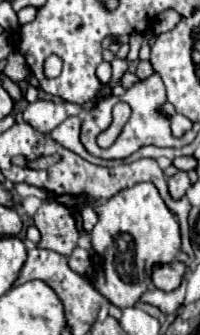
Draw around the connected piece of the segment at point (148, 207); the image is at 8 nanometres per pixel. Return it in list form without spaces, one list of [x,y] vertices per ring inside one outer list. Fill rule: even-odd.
[[[140,182],[118,192],[108,202],[102,202],[98,206],[98,224],[92,230],[92,250],[98,256],[98,276],[92,278],[94,288],[114,306],[128,308],[134,306],[142,298],[142,294],[152,286],[150,266],[154,266],[154,262],[176,260],[180,252],[180,226],[176,222],[176,216],[166,208],[156,186],[150,182]]]

